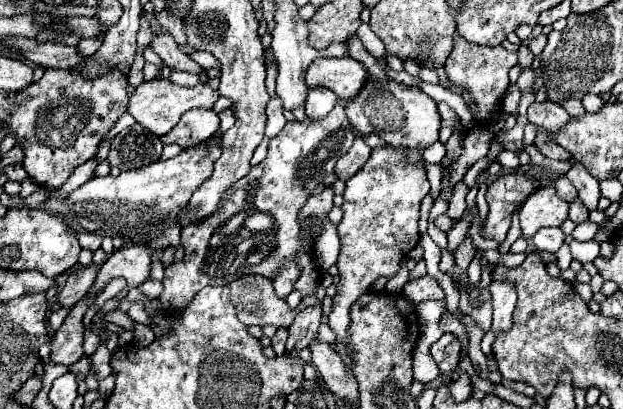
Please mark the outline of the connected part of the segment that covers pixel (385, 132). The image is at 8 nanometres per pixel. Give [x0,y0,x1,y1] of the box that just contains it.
[347,36,441,152]

